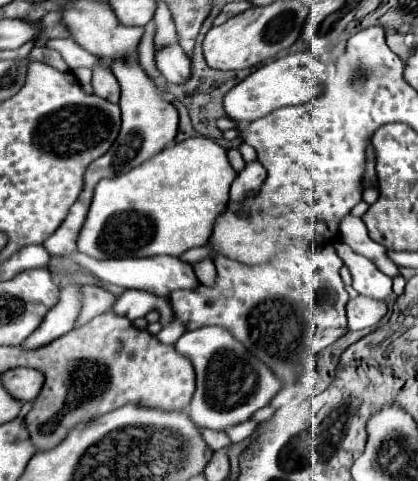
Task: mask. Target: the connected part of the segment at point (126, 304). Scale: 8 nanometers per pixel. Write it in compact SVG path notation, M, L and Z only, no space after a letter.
M126 289L122 295L116 297L114 311L118 315L132 319L144 317L148 311L157 310L160 314L159 322L164 326L169 323L174 315L168 298L158 297L150 291L138 291L138 289Z

